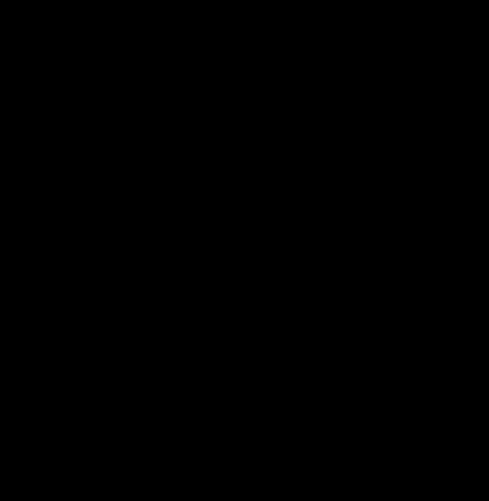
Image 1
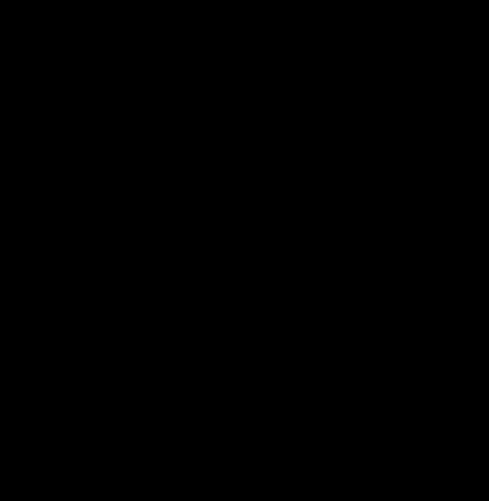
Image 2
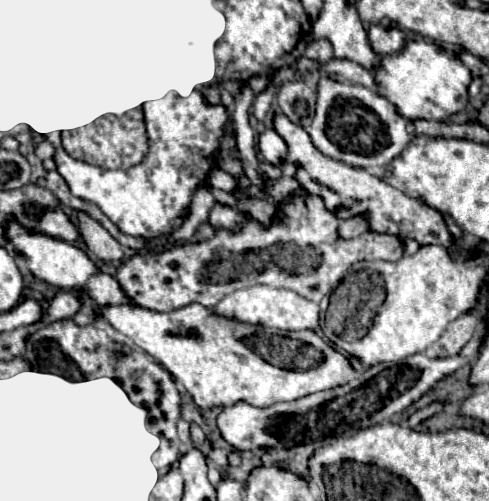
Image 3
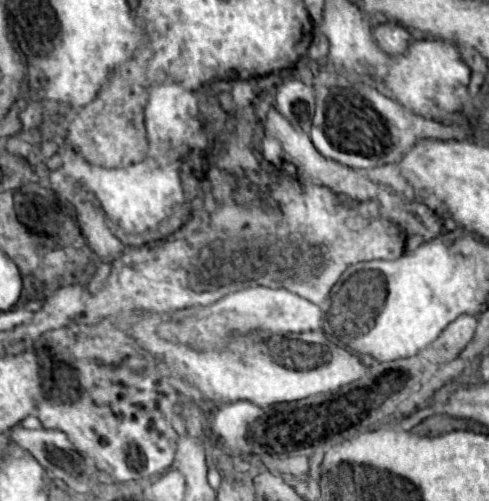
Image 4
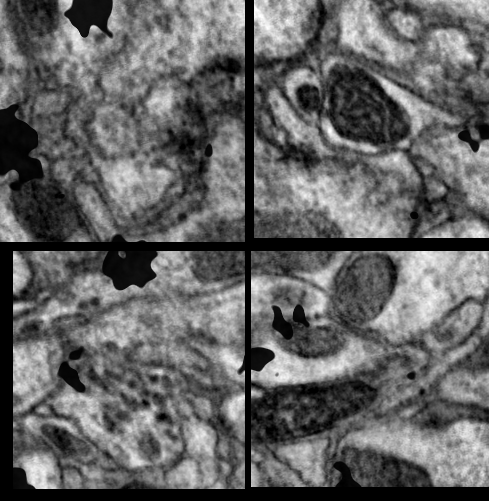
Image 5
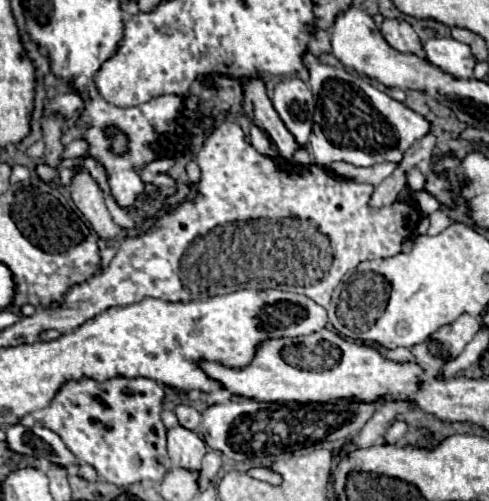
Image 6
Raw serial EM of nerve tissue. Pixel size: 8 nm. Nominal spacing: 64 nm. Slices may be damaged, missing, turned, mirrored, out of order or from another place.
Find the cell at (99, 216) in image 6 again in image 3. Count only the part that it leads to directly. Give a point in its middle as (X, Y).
(100, 242)

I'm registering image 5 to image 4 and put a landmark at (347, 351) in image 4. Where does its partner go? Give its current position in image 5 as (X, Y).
(353, 336)

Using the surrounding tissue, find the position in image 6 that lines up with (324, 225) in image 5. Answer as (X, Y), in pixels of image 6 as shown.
(315, 238)

